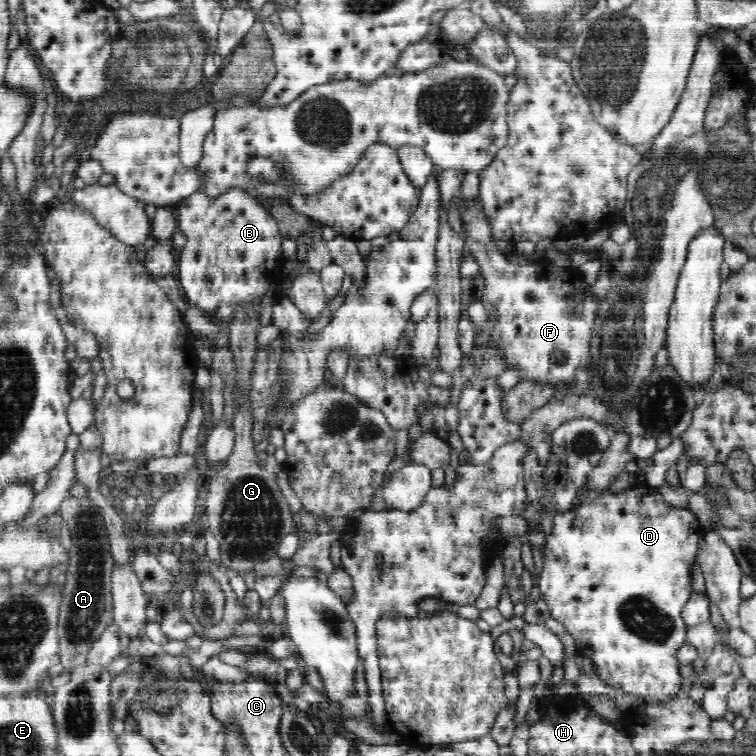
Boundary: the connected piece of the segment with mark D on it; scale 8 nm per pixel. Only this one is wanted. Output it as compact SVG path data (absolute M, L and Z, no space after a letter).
M646 487L648 494L642 494L642 488L636 492L630 488L624 493L602 495L591 503L584 503L566 513L558 513L553 520L551 534L547 538L545 551L543 552L543 568L539 580L540 601L548 605L550 617L561 622L566 631L572 635L576 641L577 658L590 658L594 663L597 676L606 683L606 685L628 694L635 694L640 697L645 704L660 705L668 703L677 692L680 692L681 686L687 683L680 676L680 665L678 661L678 650L684 646L687 637L687 628L682 613L685 604L688 602L692 590L691 570L696 561L699 549L700 527L701 525L696 515L690 514L690 510L677 508L668 505L662 499L662 495L654 487Z

